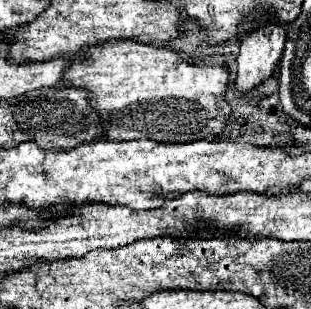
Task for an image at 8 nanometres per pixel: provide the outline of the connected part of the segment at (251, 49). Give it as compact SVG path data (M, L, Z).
M266 25L244 37L238 53L234 91L246 95L274 75L286 41L284 25Z

